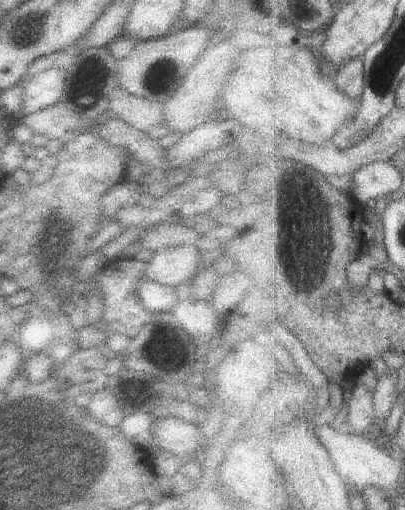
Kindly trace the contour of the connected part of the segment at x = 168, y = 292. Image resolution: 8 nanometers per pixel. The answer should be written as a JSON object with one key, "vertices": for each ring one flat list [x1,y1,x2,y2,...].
{"vertices":[[141,278,137,282,137,292,143,302,143,306,153,312,153,314,159,314,159,312,167,312,169,308,173,308,177,304,177,294,175,294,175,288,171,286,163,286,163,284,157,284,149,278]]}

